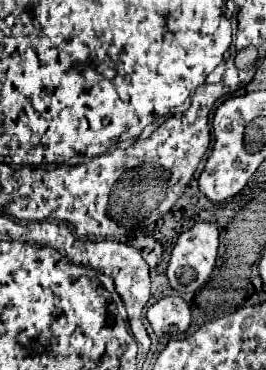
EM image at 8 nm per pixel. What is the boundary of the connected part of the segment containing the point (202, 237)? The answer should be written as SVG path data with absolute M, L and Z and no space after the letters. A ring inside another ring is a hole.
M199 222L191 230L181 232L181 236L177 238L177 242L171 250L171 260L169 260L169 268L167 268L167 278L169 278L171 288L177 292L183 292L183 294L197 292L211 276L211 270L217 260L217 246L219 246L219 230L215 224Z

